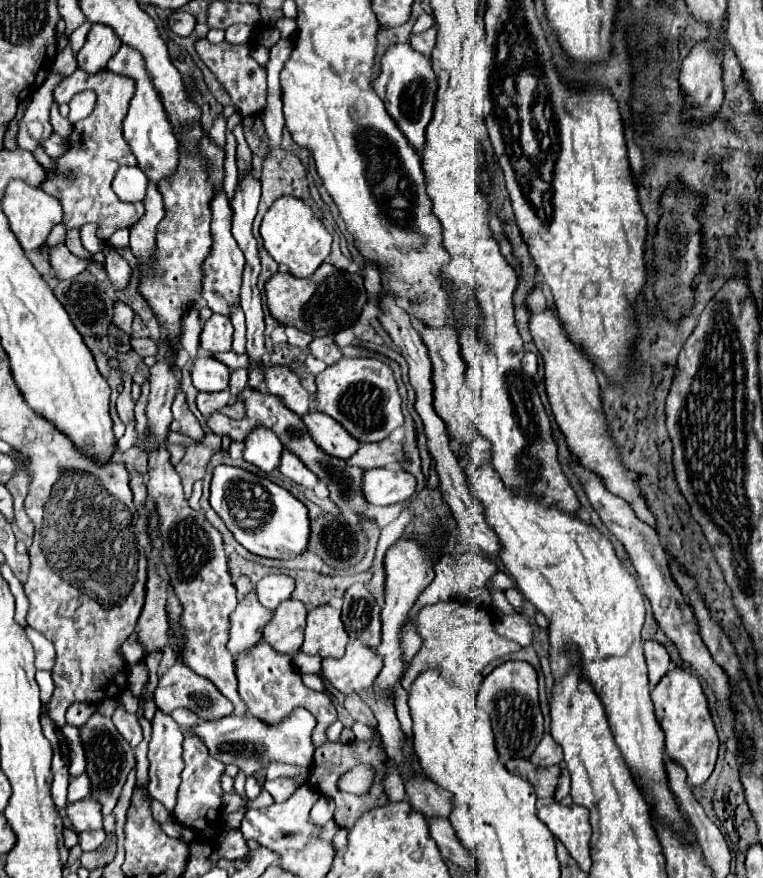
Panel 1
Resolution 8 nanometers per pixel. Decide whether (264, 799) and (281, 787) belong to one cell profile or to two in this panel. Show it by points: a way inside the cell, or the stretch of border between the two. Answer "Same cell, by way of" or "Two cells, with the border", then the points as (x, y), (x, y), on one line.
Two cells, with the border (263, 789), (268, 790), (268, 792), (274, 797), (274, 803)

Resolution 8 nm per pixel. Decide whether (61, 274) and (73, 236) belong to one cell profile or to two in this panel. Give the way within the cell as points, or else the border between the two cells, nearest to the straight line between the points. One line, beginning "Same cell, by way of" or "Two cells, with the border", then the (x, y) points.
Two cells, with the border (64, 244), (75, 256), (89, 260), (90, 266)

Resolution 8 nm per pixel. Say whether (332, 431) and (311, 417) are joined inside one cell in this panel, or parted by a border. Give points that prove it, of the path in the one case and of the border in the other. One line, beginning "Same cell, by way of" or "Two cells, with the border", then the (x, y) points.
Same cell, by way of (312, 417)

